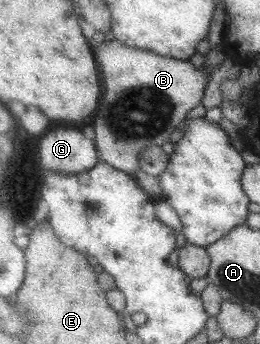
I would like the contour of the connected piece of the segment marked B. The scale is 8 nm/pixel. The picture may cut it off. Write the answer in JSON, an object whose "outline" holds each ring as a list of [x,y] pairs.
{"outline":[[[114,39],[92,47],[102,80],[102,94],[90,121],[95,130],[95,146],[100,160],[127,174],[141,173],[139,155],[151,146],[168,142],[179,122],[201,104],[208,85],[205,68],[219,67],[226,59],[219,45],[206,56],[209,61],[195,68],[190,61],[161,56],[157,52],[133,48]]]}

